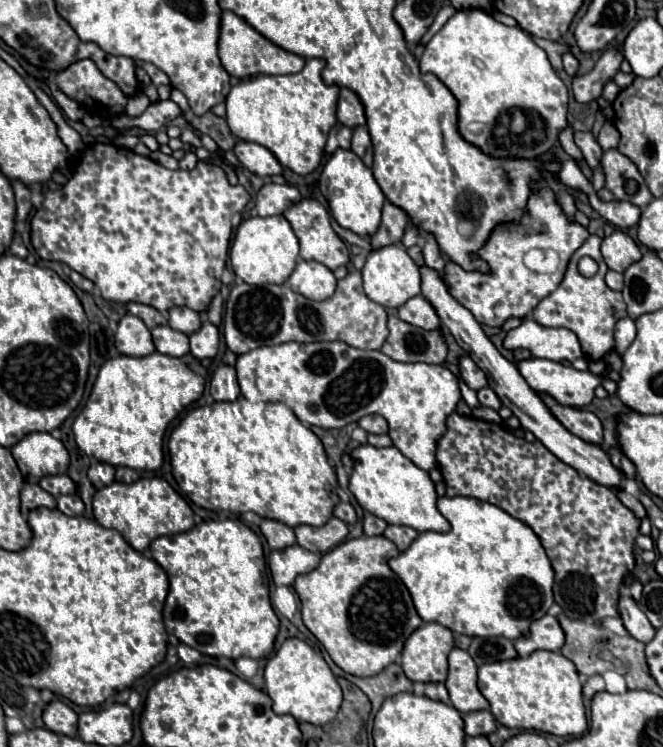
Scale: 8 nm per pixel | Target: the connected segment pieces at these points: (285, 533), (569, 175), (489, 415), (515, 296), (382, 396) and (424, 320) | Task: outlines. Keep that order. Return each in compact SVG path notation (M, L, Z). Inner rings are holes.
M262 519L260 531L262 531L262 535L266 537L270 549L284 549L284 547L296 543L294 529L288 527L288 525L284 525L284 523L280 523L280 521Z
M568 159L562 163L562 169L560 169L560 181L568 187L580 187L580 169L576 165L574 159Z
M477 407L475 409L472 410L472 415L476 418L479 419L484 419L490 422L494 422L494 423L498 423L501 424L502 423L502 418L500 417L500 415L498 415L498 412L490 409L490 408L486 408L486 407Z
M540 181L536 187L536 193L528 201L528 215L520 223L504 223L498 225L490 241L478 251L478 255L488 261L490 275L482 275L476 271L464 271L456 263L446 261L446 283L450 287L450 295L464 305L478 323L488 327L502 327L506 319L510 317L526 317L532 313L532 309L550 295L564 279L566 267L570 257L576 249L582 247L582 243L588 239L588 231L580 227L578 223L568 223L564 211L554 199L554 193L546 185L546 181ZM530 249L554 249L560 255L560 267L556 273L536 273L530 271L524 265L524 255Z
M344 341L328 343L280 343L274 347L258 347L238 357L236 361L238 383L242 395L248 401L280 401L288 405L294 415L308 425L322 429L340 429L348 423L356 423L366 415L378 413L390 425L390 439L414 465L424 471L430 471L436 465L434 451L436 439L446 431L446 417L456 409L460 401L458 379L444 365L426 365L426 363L400 363L386 357L382 351L364 351L346 345Z
M416 295L410 301L406 301L398 309L398 317L420 329L440 329L442 327L442 321L440 321L436 309L422 295Z

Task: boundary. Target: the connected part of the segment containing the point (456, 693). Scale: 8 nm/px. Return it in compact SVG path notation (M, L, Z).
M458 647L450 651L446 689L450 693L452 705L460 713L488 709L488 701L476 687L476 663L468 655L468 651L462 651Z

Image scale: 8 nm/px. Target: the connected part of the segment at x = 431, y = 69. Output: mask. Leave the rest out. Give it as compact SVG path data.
M460 9L428 41L422 59L422 73L434 73L458 99L458 131L492 157L540 157L550 151L558 133L566 127L568 89L552 69L546 53L518 27L498 23L480 9Z

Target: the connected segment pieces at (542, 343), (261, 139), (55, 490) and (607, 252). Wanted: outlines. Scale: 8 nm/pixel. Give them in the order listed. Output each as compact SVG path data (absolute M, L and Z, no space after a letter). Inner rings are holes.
M526 319L520 327L508 331L504 347L528 349L534 357L552 361L574 361L578 357L586 357L576 333L570 329L548 329L534 319Z
M308 59L306 67L300 73L278 77L258 75L234 85L226 97L226 121L230 119L230 131L242 141L252 141L270 149L282 167L288 167L298 175L312 173L320 165L326 137L336 125L336 99L340 91L336 85L326 85L322 81L320 73L324 69L324 63L324 59Z
M46 475L38 481L38 485L48 491L50 495L64 495L64 493L74 493L76 485L68 475Z
M614 231L602 239L602 255L608 269L618 273L624 273L634 261L642 259L640 247L624 231Z

